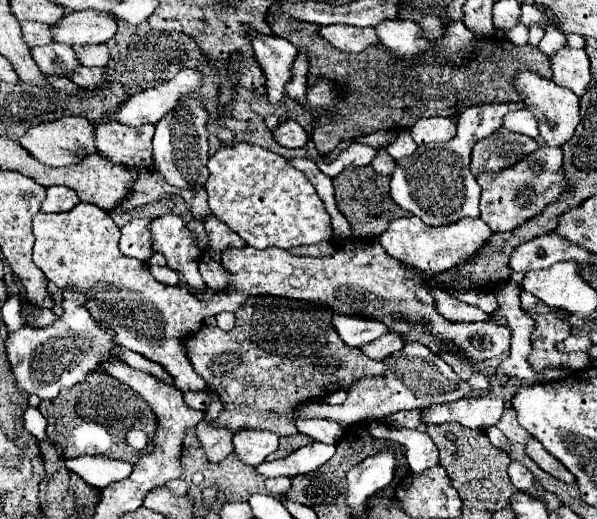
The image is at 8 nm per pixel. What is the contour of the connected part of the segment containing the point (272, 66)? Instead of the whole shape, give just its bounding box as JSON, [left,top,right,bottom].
[247,29,297,105]

